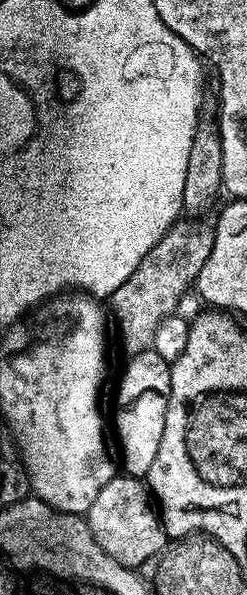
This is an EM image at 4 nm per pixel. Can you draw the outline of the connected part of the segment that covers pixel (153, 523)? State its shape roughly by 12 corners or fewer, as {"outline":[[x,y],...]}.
{"outline":[[117,475],[85,516],[128,567],[169,541],[151,490]]}

